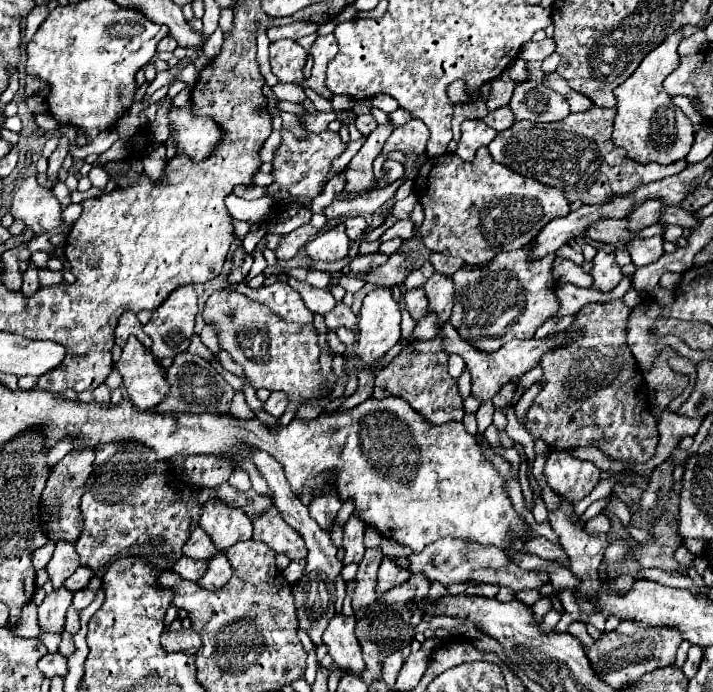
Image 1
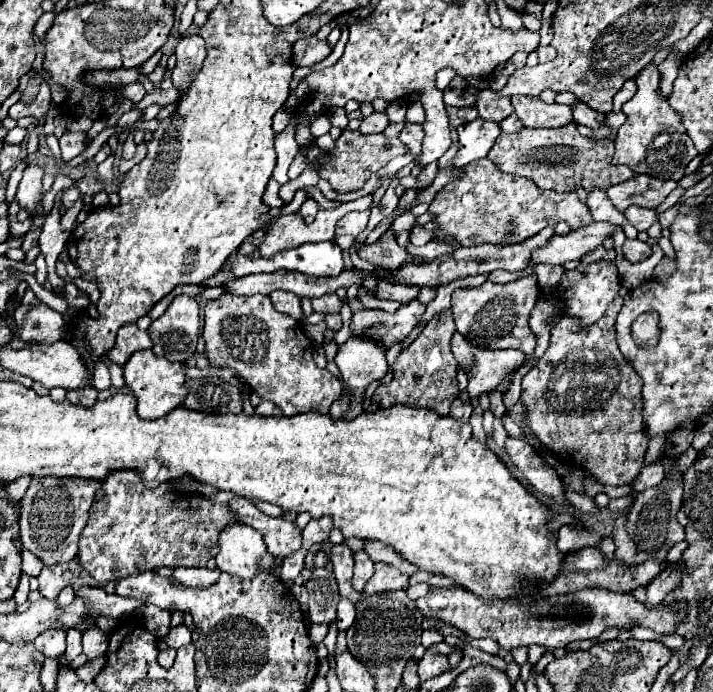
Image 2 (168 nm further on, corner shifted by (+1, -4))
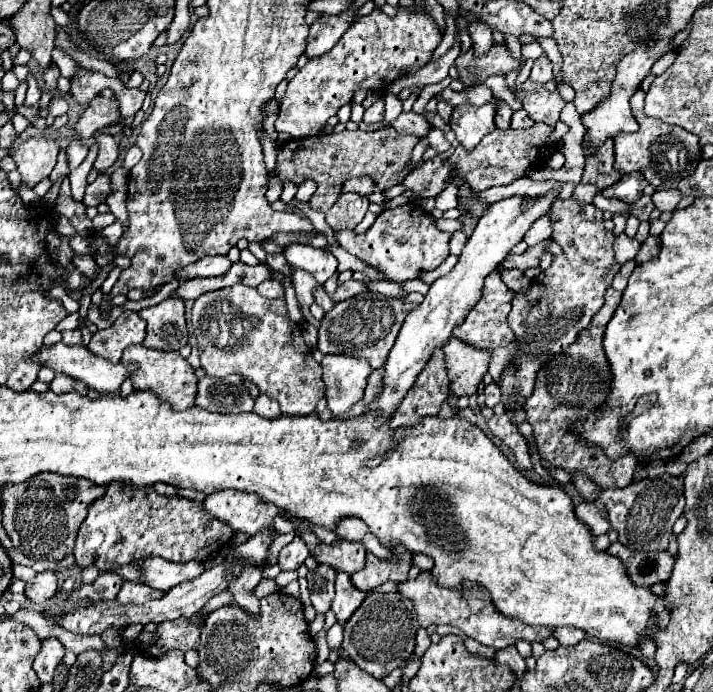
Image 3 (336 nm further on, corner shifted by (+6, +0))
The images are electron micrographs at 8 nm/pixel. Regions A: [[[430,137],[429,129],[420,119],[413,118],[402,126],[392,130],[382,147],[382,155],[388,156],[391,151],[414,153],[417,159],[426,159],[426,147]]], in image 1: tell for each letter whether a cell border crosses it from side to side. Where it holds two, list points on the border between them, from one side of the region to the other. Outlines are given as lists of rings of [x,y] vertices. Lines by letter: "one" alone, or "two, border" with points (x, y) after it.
A: one

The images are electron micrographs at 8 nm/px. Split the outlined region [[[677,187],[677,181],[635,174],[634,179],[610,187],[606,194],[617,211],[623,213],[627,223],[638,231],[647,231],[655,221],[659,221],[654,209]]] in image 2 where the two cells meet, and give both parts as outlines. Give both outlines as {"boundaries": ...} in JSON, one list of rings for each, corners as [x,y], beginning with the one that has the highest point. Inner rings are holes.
{"boundaries":[[[[635,174],[634,179],[610,187],[606,194],[617,211],[623,213],[632,206],[655,209],[677,187],[679,187],[677,181],[658,179],[653,175]]],[[[638,206],[628,207],[623,215],[627,219],[627,223],[636,227],[638,231],[647,231],[655,221],[659,221],[654,209],[644,209]]]]}

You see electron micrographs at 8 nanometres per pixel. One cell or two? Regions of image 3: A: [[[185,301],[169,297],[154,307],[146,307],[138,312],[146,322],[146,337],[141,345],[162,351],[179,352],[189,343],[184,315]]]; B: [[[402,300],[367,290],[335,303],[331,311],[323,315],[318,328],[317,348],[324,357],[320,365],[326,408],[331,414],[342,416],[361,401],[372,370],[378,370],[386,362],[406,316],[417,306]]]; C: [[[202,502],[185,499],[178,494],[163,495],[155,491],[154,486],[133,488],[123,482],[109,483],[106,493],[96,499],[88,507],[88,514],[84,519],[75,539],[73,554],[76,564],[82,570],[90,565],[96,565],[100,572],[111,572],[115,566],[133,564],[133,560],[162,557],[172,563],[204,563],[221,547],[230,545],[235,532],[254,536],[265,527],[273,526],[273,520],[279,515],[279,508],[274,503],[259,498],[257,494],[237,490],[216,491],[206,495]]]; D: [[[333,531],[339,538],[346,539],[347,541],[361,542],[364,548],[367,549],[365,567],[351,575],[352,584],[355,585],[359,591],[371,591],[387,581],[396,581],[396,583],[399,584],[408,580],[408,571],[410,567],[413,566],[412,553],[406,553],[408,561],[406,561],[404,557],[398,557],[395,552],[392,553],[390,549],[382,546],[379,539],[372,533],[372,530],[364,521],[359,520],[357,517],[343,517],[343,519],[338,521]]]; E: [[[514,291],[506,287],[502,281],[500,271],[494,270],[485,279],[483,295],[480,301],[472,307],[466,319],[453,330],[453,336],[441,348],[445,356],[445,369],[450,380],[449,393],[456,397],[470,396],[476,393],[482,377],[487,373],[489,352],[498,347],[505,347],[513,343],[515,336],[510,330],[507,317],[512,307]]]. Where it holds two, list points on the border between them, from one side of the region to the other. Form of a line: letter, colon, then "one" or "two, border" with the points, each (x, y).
A: one
B: two, border (323, 355), (339, 353), (363, 358), (371, 370)
C: two, border (201, 502), (201, 505), (209, 514), (224, 522), (234, 532)
D: two, border (367, 550), (378, 557), (389, 557), (392, 553)
E: two, border (452, 336), (475, 348), (489, 351)

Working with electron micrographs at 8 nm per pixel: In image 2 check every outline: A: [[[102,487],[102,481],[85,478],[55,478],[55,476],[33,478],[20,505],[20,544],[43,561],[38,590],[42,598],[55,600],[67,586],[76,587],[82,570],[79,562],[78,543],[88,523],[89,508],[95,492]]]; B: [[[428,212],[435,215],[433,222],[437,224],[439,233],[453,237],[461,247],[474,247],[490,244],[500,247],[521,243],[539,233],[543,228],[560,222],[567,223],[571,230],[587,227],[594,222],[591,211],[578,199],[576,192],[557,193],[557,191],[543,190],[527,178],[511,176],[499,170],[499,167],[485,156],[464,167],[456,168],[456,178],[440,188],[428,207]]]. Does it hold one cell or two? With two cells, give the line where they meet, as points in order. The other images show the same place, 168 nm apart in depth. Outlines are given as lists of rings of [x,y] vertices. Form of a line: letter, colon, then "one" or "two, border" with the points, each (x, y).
A: two, border (75, 557), (66, 562), (44, 566)
B: one

